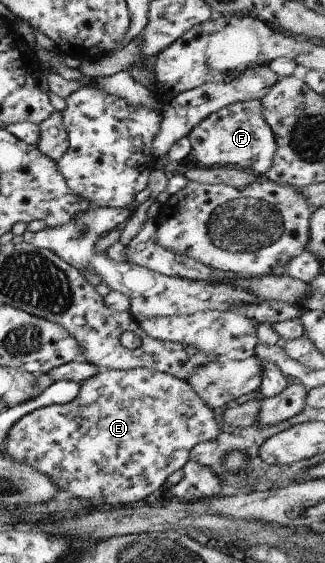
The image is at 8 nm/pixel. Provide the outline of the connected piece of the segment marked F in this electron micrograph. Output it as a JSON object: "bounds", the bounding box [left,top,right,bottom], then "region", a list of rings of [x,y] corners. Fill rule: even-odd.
{"bounds":[187,99,276,176],"region":[[[252,99],[236,102],[205,117],[187,135],[197,161],[202,166],[236,166],[253,172],[256,176],[265,176],[272,167],[276,140],[274,132],[262,115],[261,100]]]}

